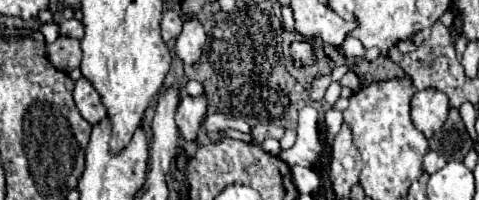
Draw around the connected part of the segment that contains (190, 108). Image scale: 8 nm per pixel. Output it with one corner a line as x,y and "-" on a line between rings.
182,94
178,112
176,112
176,124
180,128
180,134
186,140
196,138
196,132
202,126
204,116
206,116
206,94
202,94
202,96

